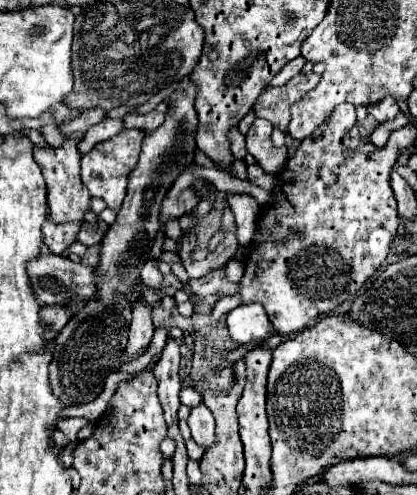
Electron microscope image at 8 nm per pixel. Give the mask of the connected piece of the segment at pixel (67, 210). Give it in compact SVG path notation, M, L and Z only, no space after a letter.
M82 132L70 134L70 140L60 148L40 148L34 146L34 158L40 162L40 166L46 172L46 184L48 188L54 188L50 192L50 206L48 206L48 218L52 222L72 222L72 220L84 220L84 216L90 212L92 196L88 194L88 188L84 188L80 178L80 152L76 150L78 140L82 138Z

